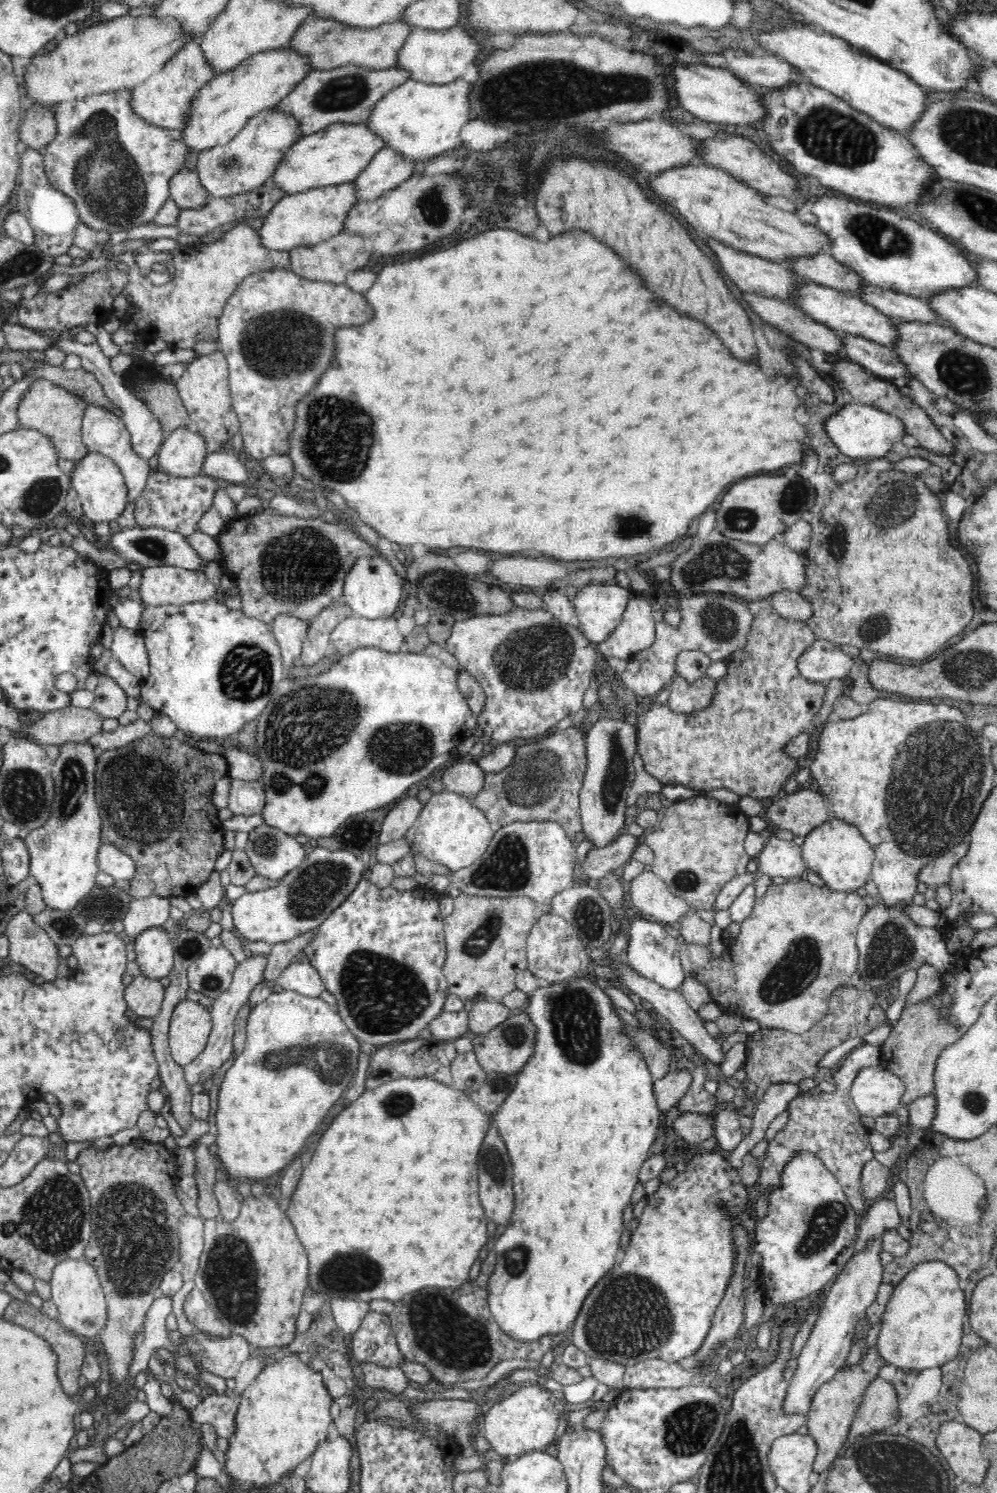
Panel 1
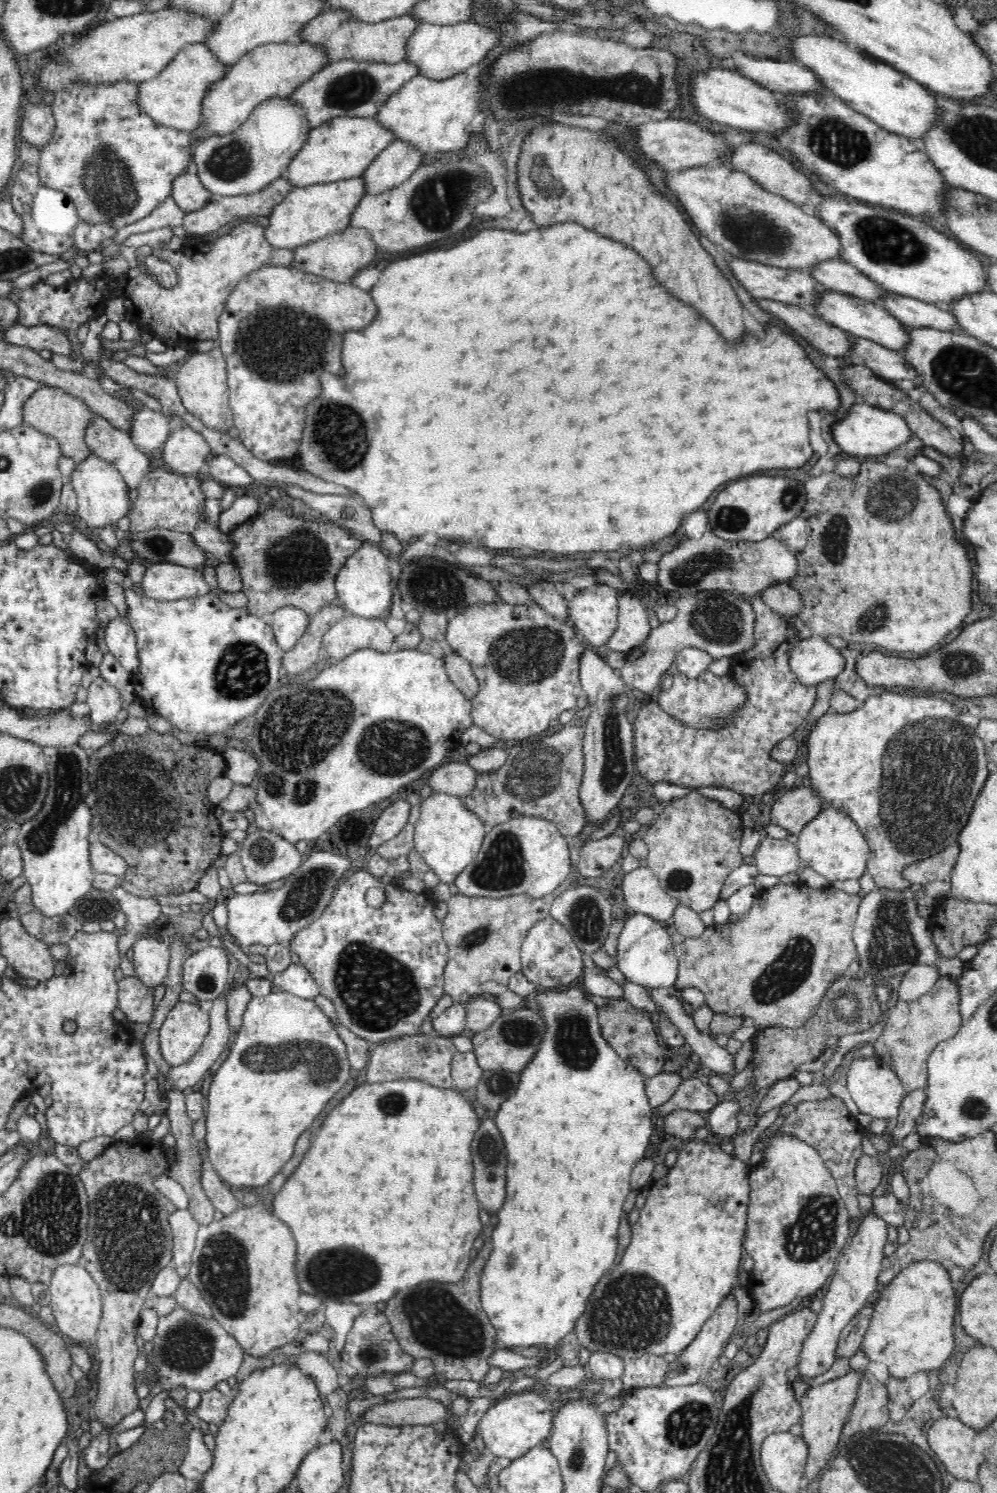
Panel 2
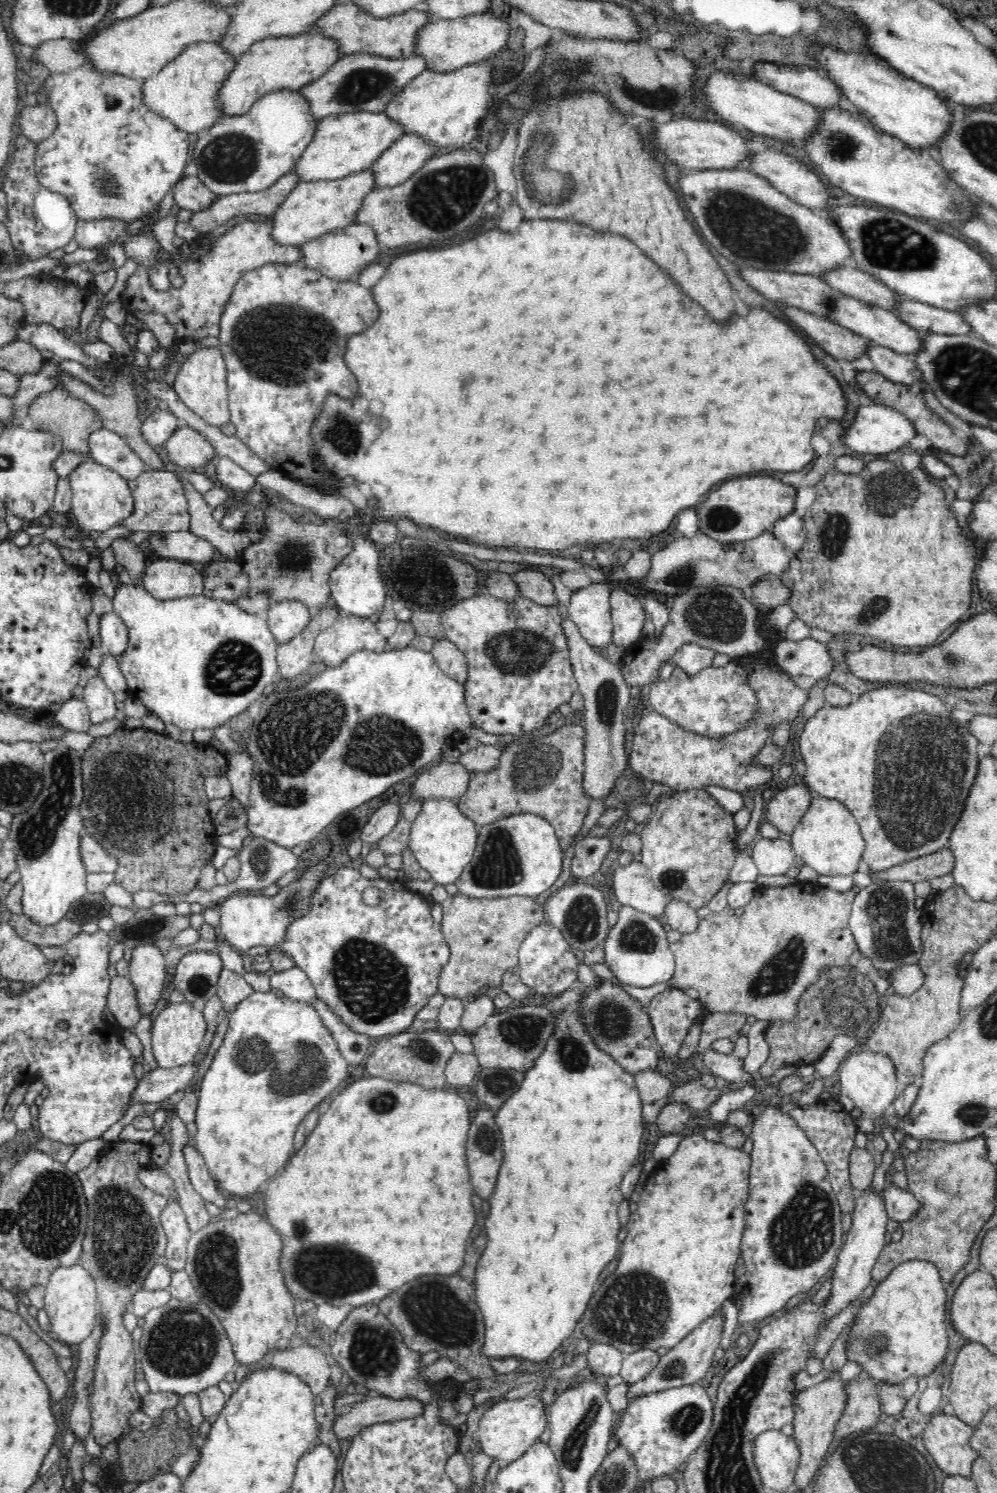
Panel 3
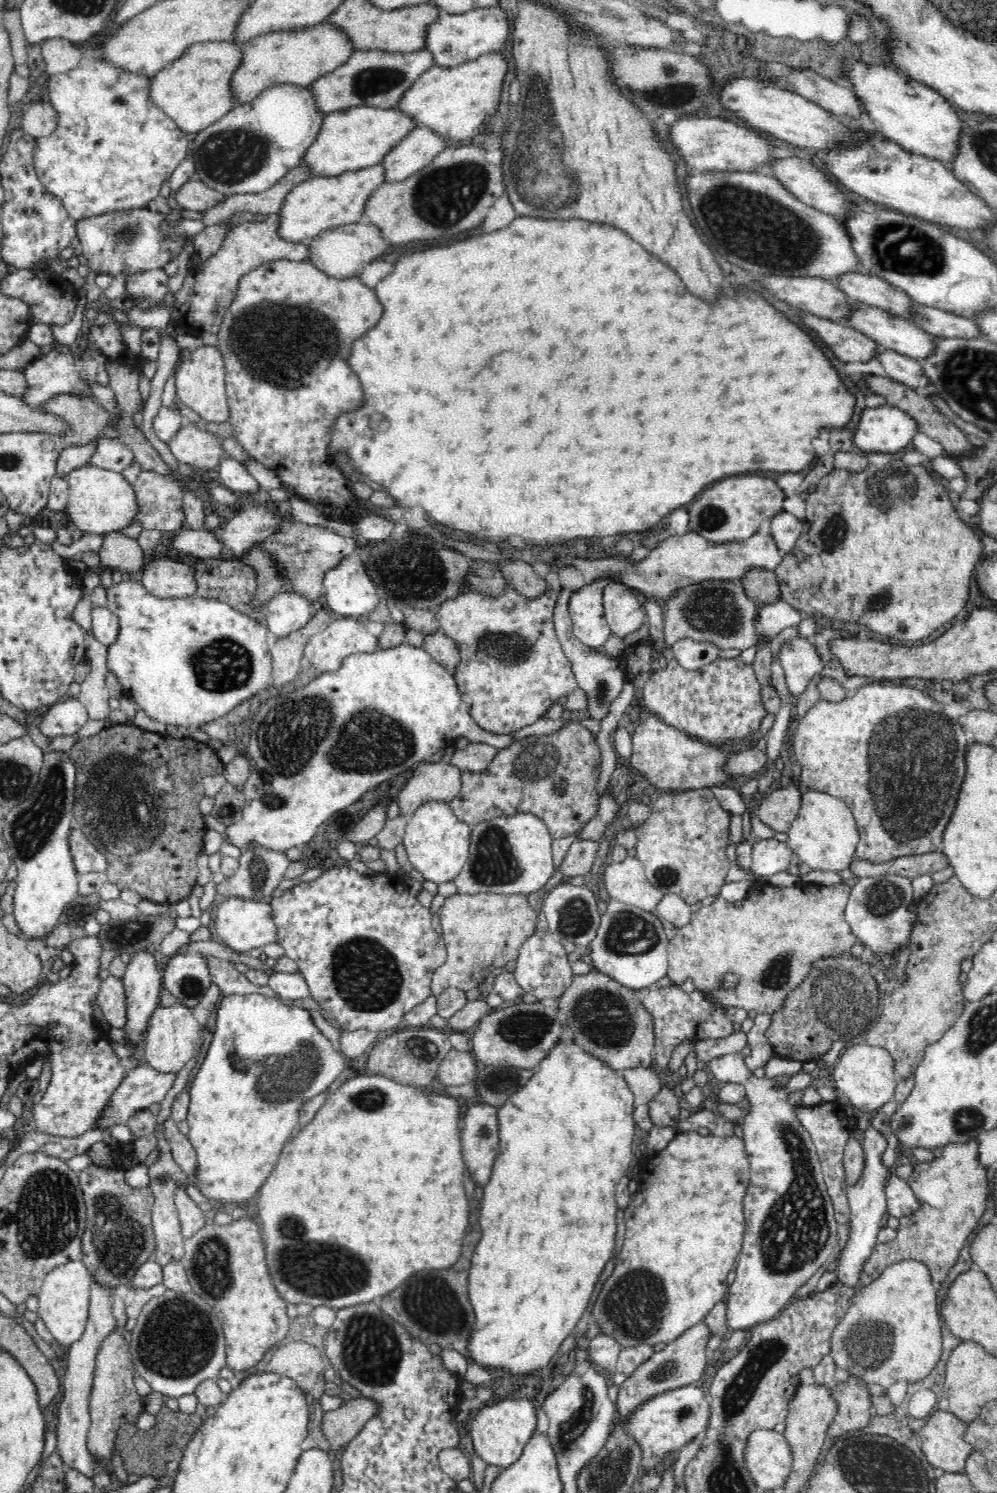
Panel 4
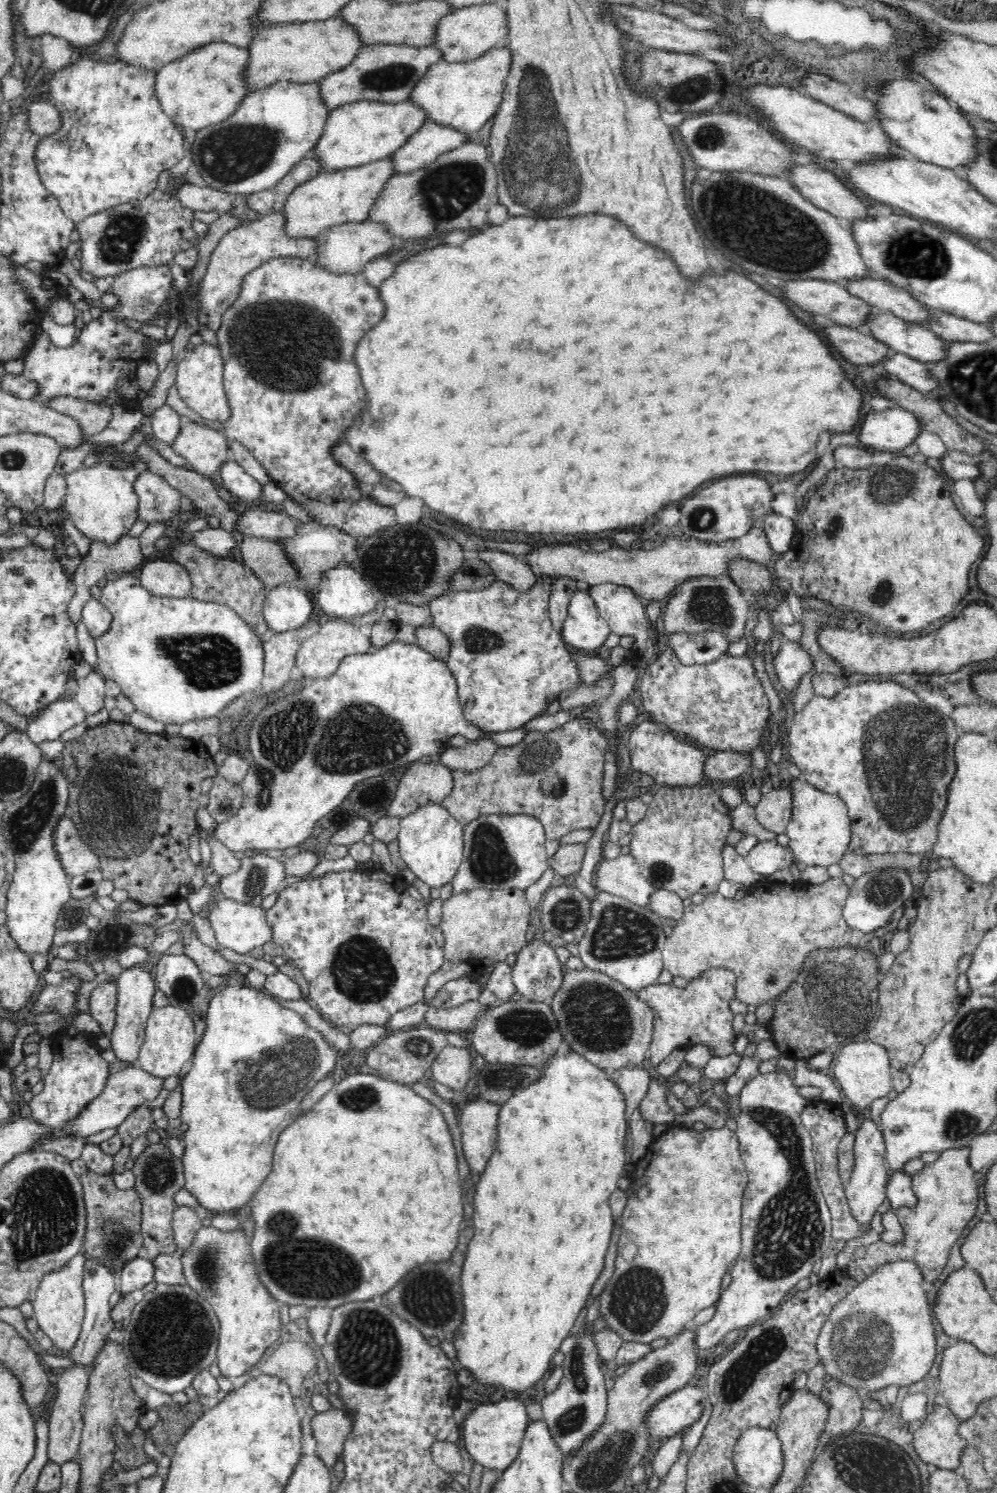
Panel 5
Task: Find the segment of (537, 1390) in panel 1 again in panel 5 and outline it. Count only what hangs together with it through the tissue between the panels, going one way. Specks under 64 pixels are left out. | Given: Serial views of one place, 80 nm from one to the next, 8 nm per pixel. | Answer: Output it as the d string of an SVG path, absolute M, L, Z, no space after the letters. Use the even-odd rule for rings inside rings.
M520 1398L482 1403L473 1409L468 1418L464 1419L464 1426L461 1427L466 1440L465 1448L468 1448L468 1453L475 1462L481 1464L483 1468L491 1468L498 1473L516 1460L528 1425L526 1404L527 1402L523 1402Z

